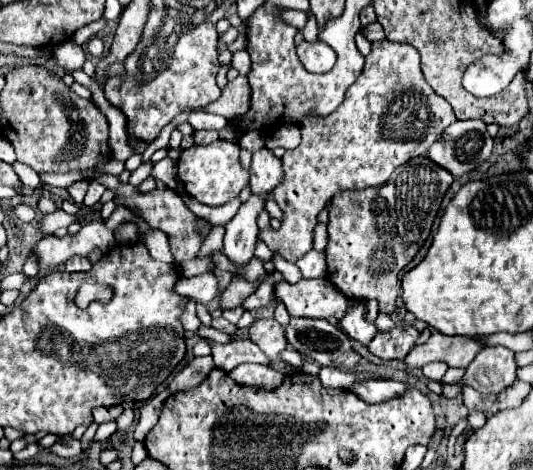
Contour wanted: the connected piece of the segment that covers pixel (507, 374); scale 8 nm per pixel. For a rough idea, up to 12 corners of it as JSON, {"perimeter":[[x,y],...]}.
{"perimeter":[[483,348],[461,384],[499,394],[515,382],[515,354]]}

